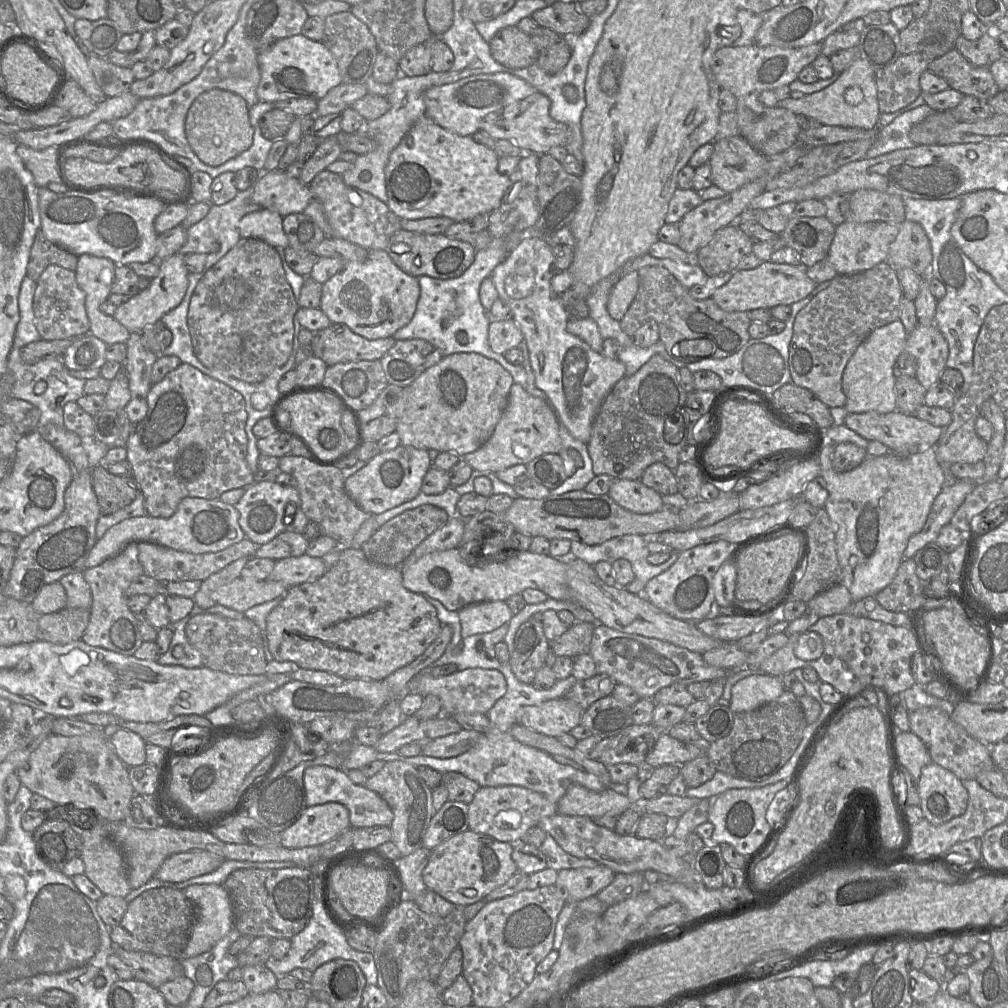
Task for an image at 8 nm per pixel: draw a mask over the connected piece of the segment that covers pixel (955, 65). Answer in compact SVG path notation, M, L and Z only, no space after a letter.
M955 47L931 60L928 70L945 79L950 88L963 95L989 100L1000 91L989 67L972 64Z

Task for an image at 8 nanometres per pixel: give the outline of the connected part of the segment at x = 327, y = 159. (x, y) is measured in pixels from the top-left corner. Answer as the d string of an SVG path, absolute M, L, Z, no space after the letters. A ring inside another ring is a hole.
M336 135L321 140L313 156L304 163L299 177L300 181L309 186L318 173L338 160L342 152Z

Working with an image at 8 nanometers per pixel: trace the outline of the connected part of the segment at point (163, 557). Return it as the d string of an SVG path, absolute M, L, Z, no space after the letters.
M247 538L218 552L208 553L190 553L167 548L152 542L139 542L138 559L143 568L143 574L160 582L203 581L242 557L255 557L257 548L258 546Z

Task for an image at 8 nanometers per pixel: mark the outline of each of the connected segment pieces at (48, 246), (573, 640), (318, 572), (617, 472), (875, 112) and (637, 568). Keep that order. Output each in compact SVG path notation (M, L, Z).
M41 230L34 238L27 264L27 276L35 282L49 265L76 271L78 256L47 240Z
M596 621L575 622L564 634L550 642L550 648L558 657L575 658L580 654L588 653L596 623Z
M304 553L276 560L267 579L283 582L289 587L299 585L321 577L326 565L321 557L312 557Z
M653 355L635 374L620 379L603 400L592 423L587 443L595 475L607 474L614 479L640 480L645 469L661 462L674 469L680 463L679 453L688 445L689 418L685 412L687 392L680 386L678 370L674 364L659 355Z
M859 57L838 75L826 88L799 99L778 100L777 107L788 109L798 116L815 119L822 125L873 129L879 126L880 110L877 98L876 71Z
M627 534L611 538L601 544L587 545L578 541L571 541L571 557L579 558L589 565L597 562L614 562L617 559L626 559L631 563L634 580L625 588L633 594L642 594L647 582L653 577L668 570L678 559L677 550L664 563L652 565L648 562L649 537L639 534Z

